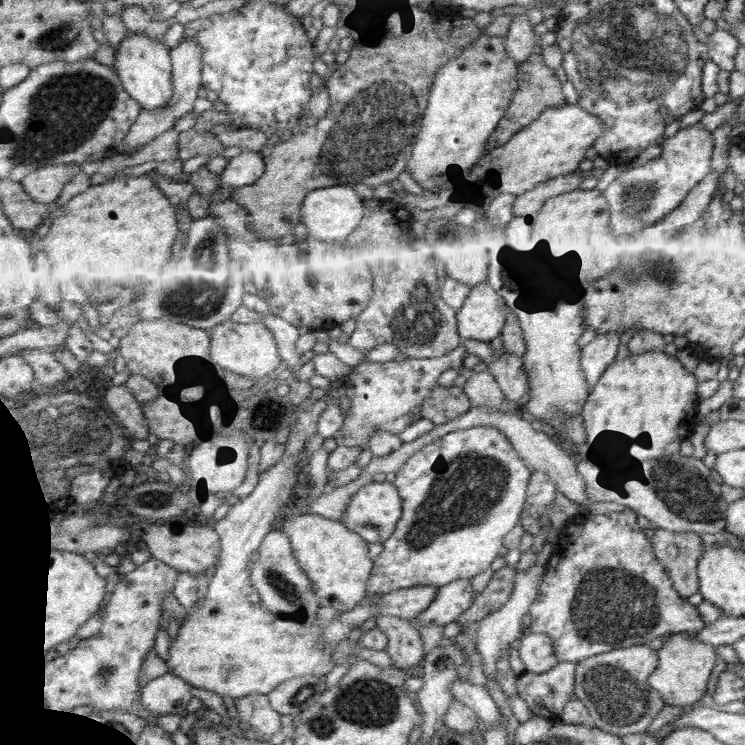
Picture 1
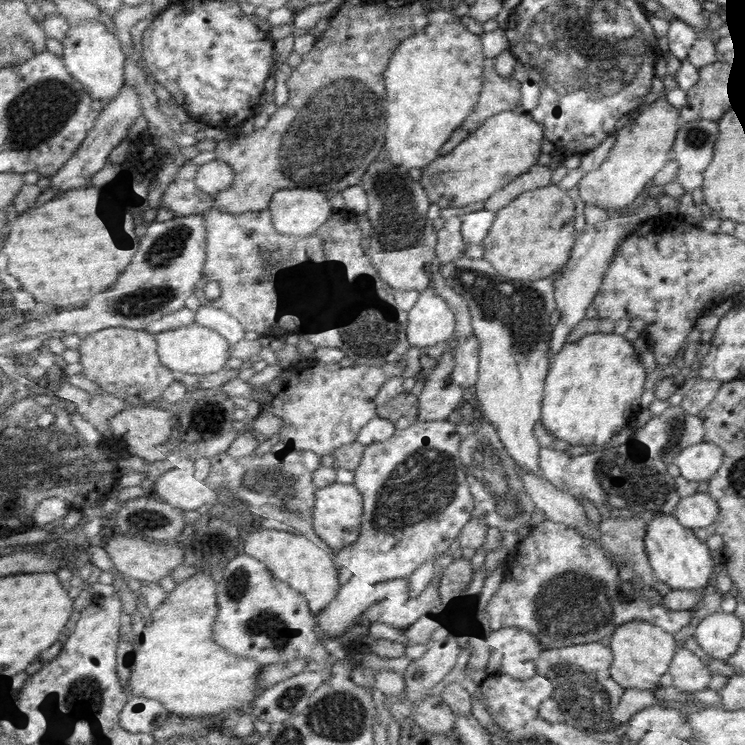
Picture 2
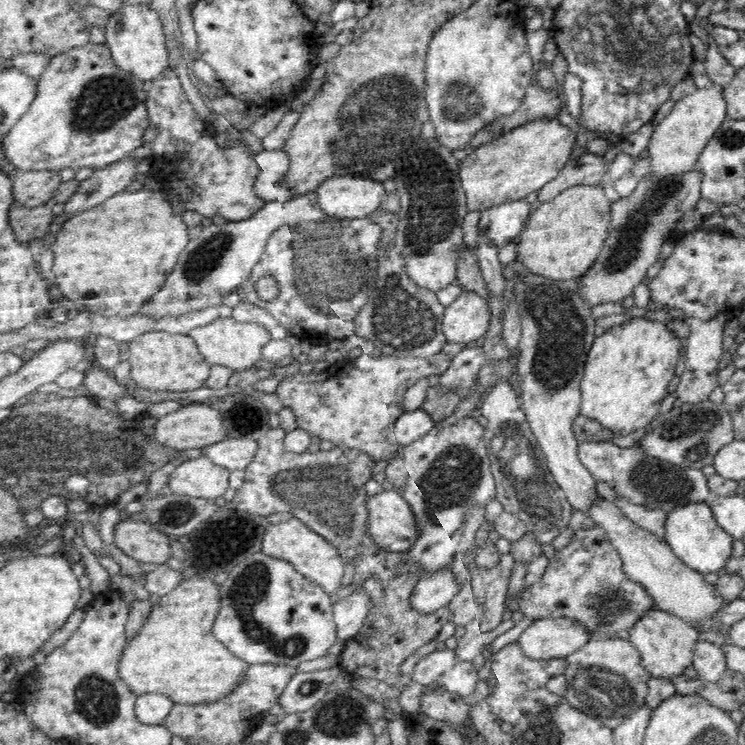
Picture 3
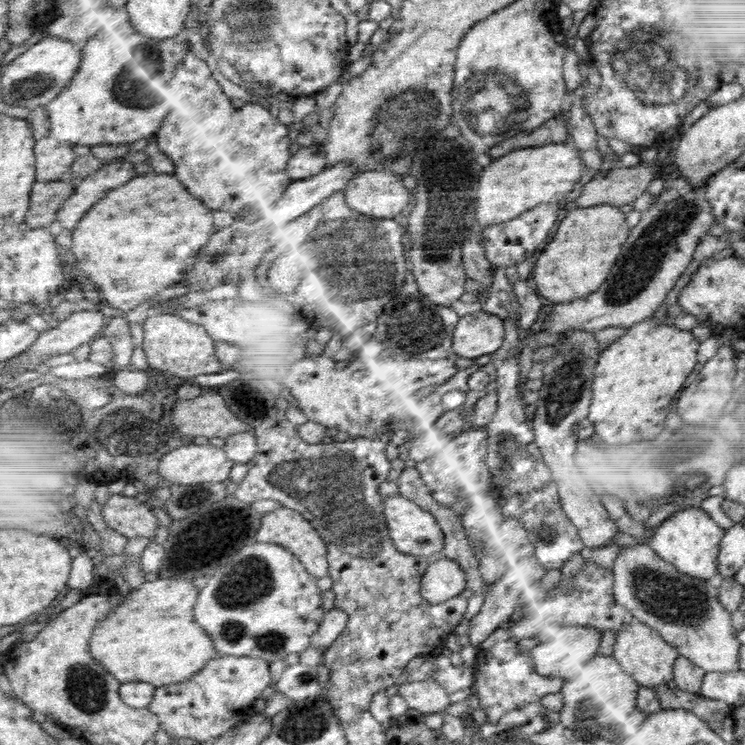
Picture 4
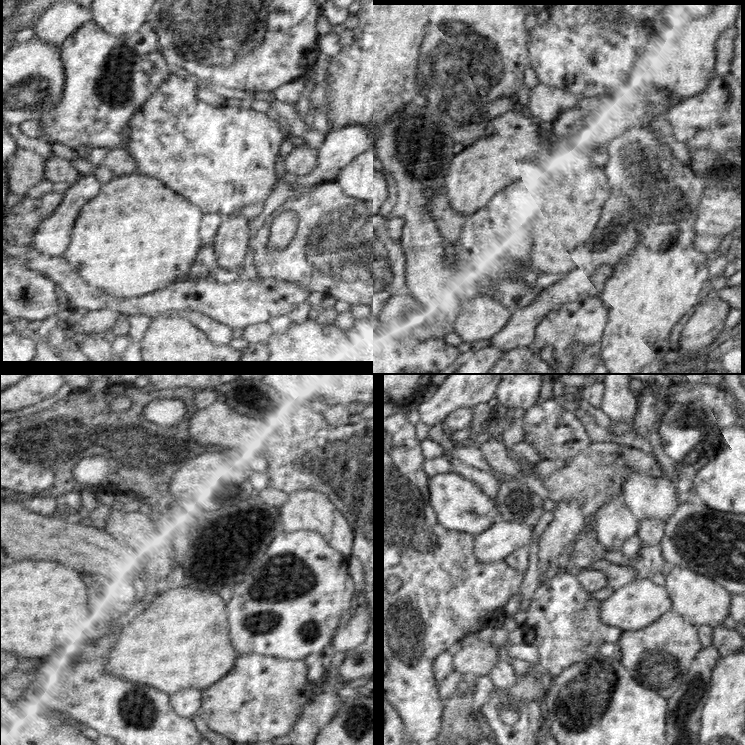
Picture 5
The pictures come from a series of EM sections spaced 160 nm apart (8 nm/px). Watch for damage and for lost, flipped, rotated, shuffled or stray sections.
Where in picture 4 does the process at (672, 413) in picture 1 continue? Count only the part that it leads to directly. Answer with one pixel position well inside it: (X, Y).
(638, 376)

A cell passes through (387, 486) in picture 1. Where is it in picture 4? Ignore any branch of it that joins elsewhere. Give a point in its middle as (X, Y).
(416, 532)

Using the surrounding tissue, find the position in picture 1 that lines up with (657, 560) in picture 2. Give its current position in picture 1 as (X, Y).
(699, 566)

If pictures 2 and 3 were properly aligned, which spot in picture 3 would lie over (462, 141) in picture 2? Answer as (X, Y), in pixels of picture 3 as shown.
(504, 136)

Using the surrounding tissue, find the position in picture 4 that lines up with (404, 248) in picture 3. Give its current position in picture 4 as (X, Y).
(424, 253)

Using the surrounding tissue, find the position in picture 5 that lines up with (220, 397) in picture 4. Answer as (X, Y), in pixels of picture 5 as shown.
(227, 402)

